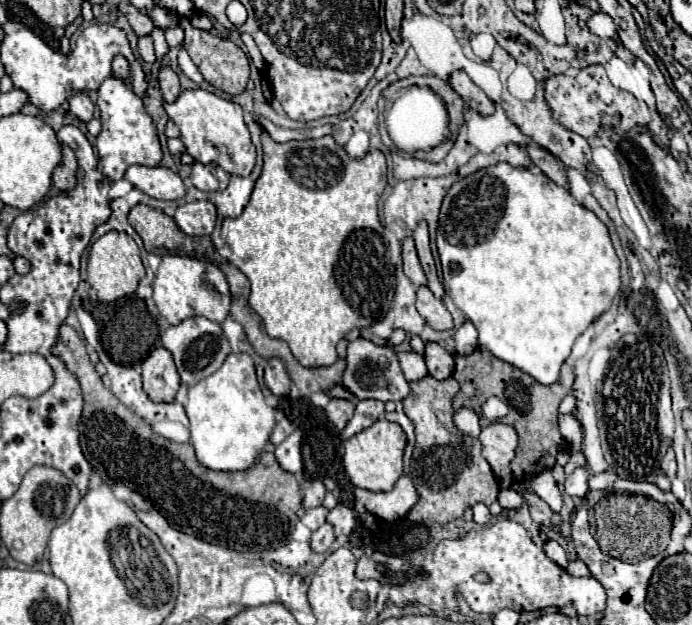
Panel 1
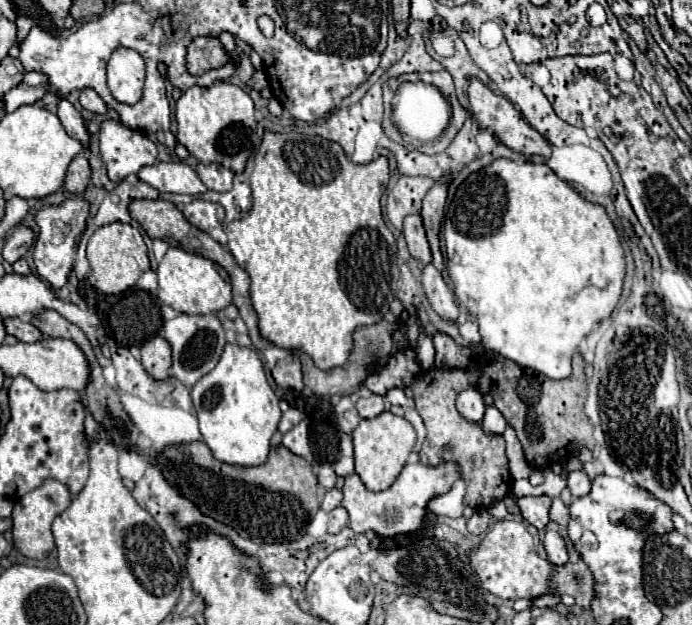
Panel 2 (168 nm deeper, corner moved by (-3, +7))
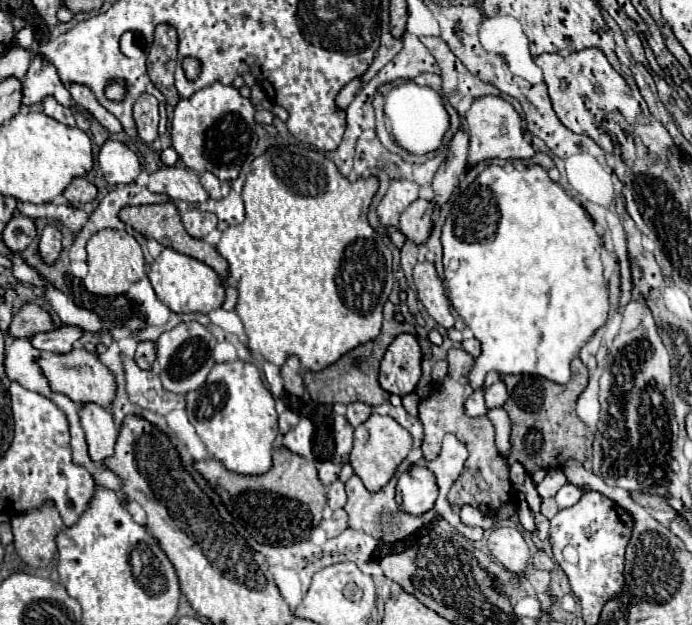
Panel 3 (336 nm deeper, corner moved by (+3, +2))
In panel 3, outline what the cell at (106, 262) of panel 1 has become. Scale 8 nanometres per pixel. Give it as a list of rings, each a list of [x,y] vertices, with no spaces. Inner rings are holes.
[[[101,230],[87,242],[87,266],[89,272],[83,280],[85,288],[97,296],[117,296],[129,290],[129,286],[145,276],[145,258],[139,242],[125,230]]]

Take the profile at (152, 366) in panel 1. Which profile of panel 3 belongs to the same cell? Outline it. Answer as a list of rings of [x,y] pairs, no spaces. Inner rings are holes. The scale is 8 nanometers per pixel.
[[[143,340],[137,344],[137,352],[135,352],[135,364],[141,368],[141,370],[151,370],[153,362],[157,358],[157,352],[155,352],[155,342],[151,340]]]

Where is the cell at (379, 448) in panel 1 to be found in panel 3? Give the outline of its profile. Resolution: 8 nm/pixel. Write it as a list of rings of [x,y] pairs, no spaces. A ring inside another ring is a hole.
[[[371,414],[369,420],[365,420],[361,426],[355,428],[353,450],[349,454],[349,462],[355,474],[363,480],[365,488],[369,492],[377,492],[393,478],[397,466],[405,460],[411,446],[413,446],[413,438],[399,422],[395,422],[391,416]]]

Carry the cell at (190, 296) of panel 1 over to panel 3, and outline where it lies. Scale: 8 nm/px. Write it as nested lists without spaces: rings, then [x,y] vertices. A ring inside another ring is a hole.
[[[163,248],[163,252],[151,264],[149,280],[153,284],[153,290],[155,290],[157,298],[167,308],[171,308],[177,314],[187,314],[187,312],[209,314],[213,310],[209,314],[211,322],[221,326],[223,330],[235,334],[241,340],[241,344],[247,346],[247,336],[245,336],[245,330],[243,330],[243,324],[241,324],[239,316],[235,312],[227,312],[227,310],[221,308],[221,304],[225,302],[225,286],[223,286],[221,278],[217,276],[217,272],[213,268],[209,268],[207,264],[203,264],[203,262],[191,258],[191,256],[179,254],[175,250],[171,250],[171,248]]]

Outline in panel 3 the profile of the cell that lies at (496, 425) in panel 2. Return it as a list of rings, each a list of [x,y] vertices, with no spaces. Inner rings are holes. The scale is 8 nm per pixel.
[[[499,380],[495,382],[493,386],[485,388],[483,390],[483,396],[485,396],[485,404],[487,408],[497,408],[497,406],[503,406],[505,398],[507,398],[507,390],[505,390],[505,384]]]

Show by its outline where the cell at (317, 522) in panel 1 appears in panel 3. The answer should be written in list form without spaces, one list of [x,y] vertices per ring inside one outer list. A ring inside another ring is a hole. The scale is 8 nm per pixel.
[[[333,482],[329,488],[327,488],[327,506],[331,510],[337,510],[337,508],[343,508],[347,502],[347,496],[345,496],[345,486],[343,482]]]

